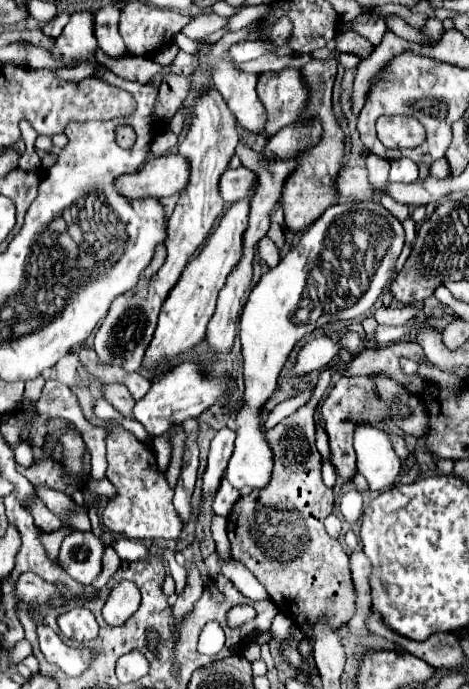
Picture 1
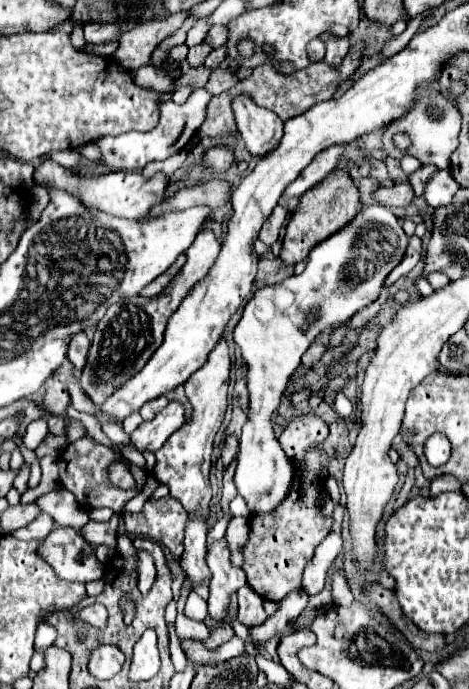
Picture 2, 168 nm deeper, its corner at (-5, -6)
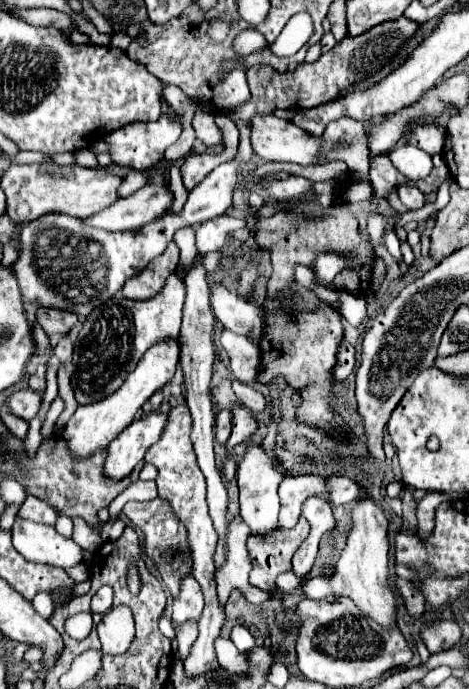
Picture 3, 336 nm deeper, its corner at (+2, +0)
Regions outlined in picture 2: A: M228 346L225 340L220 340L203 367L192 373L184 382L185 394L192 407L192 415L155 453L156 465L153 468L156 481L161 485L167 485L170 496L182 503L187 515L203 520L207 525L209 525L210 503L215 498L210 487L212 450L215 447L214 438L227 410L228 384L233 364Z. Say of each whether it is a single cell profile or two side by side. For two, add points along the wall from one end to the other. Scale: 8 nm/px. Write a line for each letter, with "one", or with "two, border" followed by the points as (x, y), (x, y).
A: one

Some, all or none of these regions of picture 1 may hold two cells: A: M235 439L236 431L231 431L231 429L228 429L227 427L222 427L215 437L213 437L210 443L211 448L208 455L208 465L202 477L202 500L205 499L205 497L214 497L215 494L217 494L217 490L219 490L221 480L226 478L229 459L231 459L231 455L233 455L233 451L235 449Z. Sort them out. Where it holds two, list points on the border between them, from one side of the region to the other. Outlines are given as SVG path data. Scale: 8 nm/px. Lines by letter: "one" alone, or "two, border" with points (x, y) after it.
A: one

